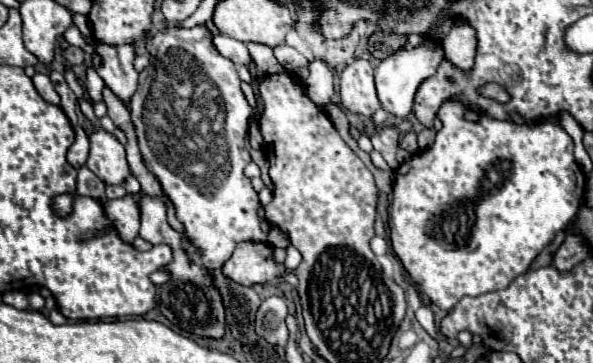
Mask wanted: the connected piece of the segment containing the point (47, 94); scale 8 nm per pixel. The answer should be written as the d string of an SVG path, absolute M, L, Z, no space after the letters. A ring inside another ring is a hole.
M35 74L35 76L33 76L33 84L35 84L37 92L41 94L41 98L43 98L45 102L49 102L57 106L60 104L60 97L47 74Z

